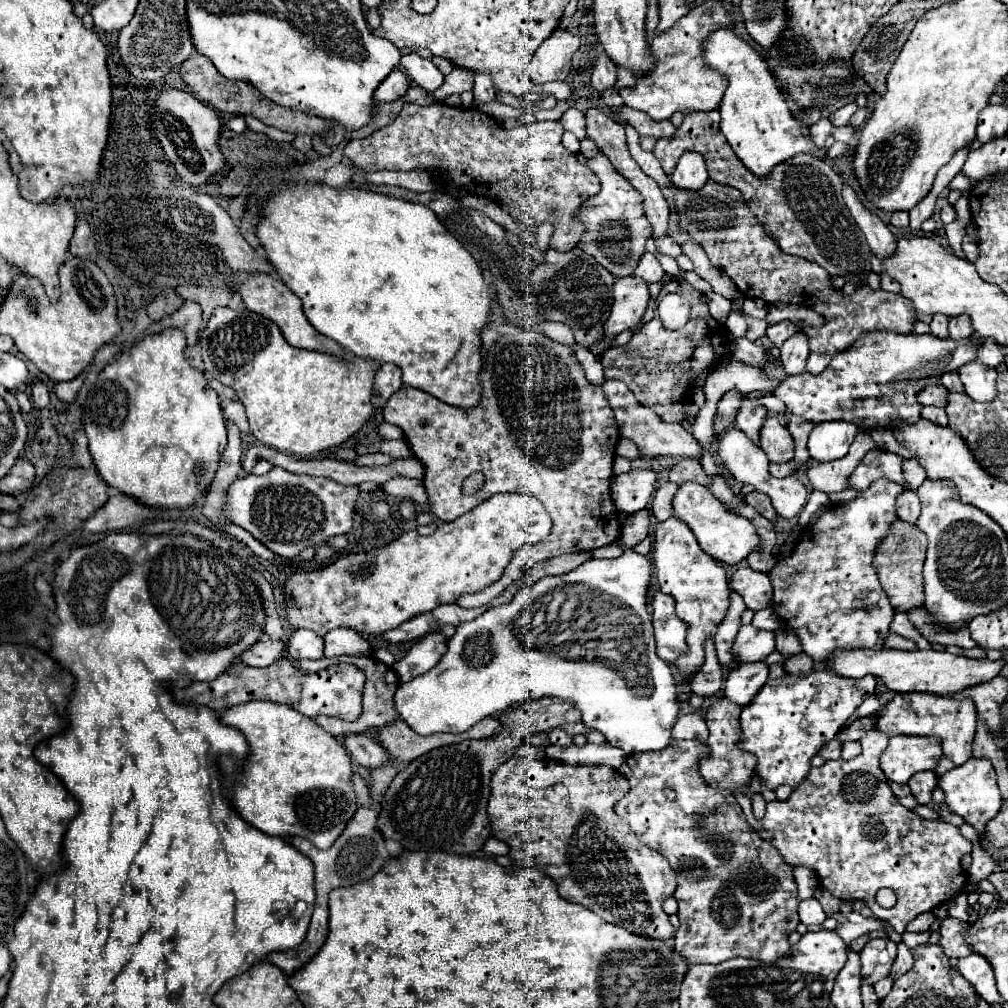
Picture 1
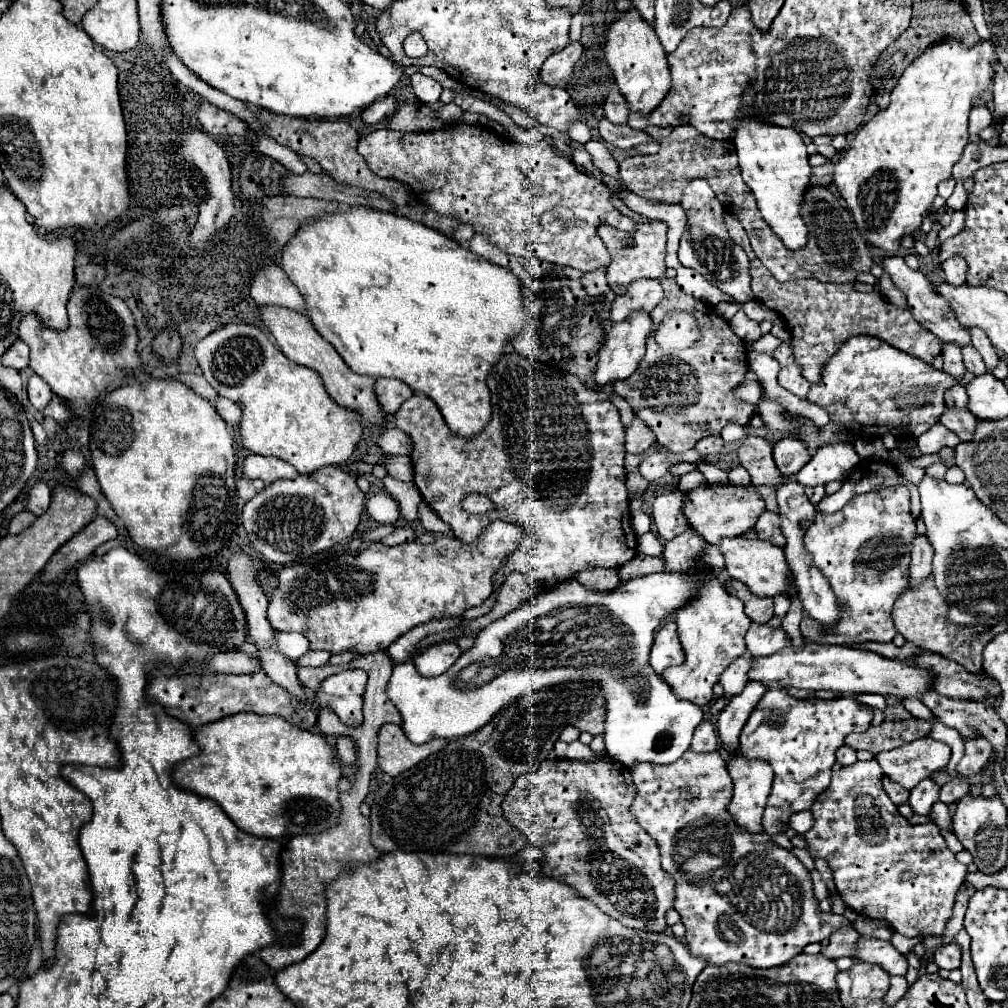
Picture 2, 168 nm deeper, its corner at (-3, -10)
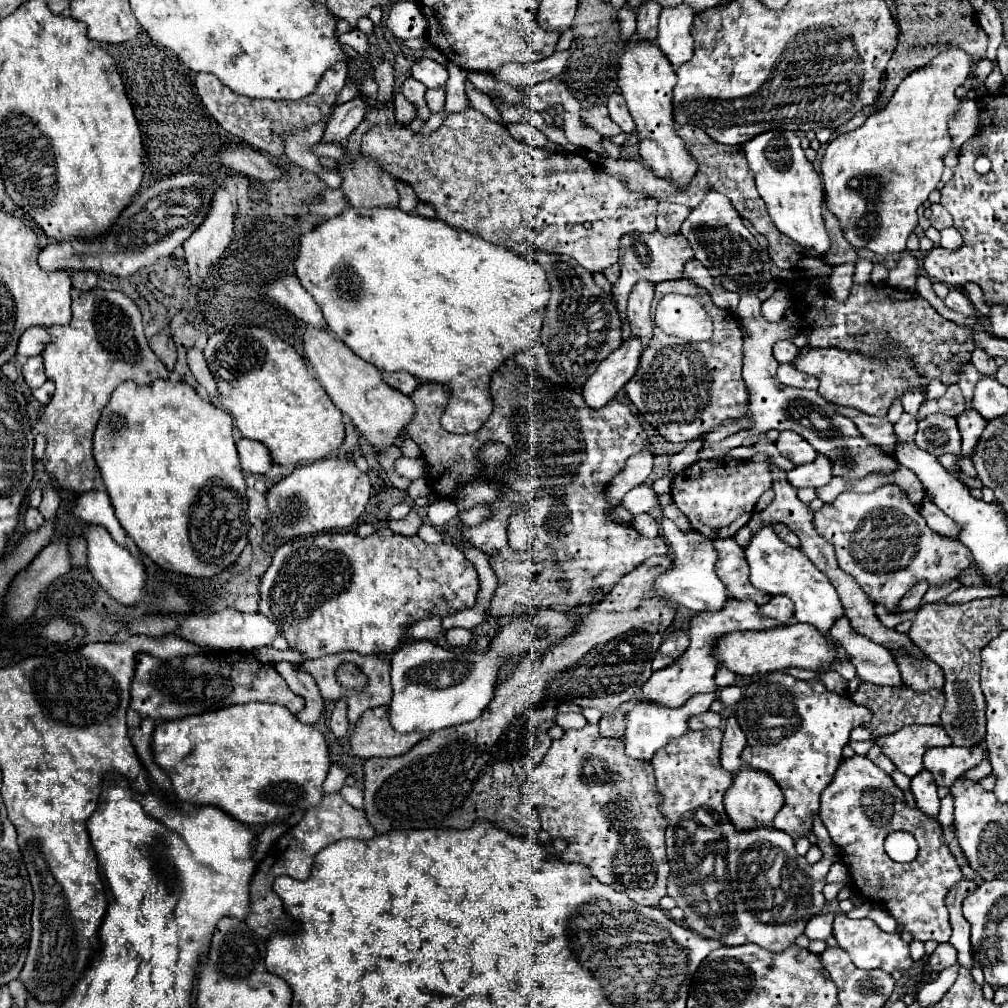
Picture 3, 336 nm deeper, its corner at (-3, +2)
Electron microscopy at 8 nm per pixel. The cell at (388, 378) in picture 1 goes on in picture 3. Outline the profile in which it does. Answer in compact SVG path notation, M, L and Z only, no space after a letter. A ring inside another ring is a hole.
M384 371L382 377L384 377L384 381L386 381L390 387L398 389L398 391L404 393L404 395L412 395L414 389L418 387L416 377L412 377L412 375L406 373L406 371L396 371L396 373L386 373L386 371Z

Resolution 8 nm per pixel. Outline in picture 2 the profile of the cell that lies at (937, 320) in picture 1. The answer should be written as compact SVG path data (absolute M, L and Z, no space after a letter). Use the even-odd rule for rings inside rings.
M944 343L942 345L942 359L944 359L944 371L954 375L954 377L964 377L966 367L962 363L960 347L954 343Z

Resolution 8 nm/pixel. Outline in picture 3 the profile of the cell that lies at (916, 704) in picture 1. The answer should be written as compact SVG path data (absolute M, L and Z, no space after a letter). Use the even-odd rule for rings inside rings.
M933 747L923 757L924 769L928 769L938 785L950 787L968 769L976 767L984 759L982 747Z

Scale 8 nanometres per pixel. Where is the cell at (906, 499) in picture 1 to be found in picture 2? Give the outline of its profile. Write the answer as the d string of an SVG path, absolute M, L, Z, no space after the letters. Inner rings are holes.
M916 533L912 539L912 553L910 553L910 585L916 585L924 575L932 573L932 545L926 535Z

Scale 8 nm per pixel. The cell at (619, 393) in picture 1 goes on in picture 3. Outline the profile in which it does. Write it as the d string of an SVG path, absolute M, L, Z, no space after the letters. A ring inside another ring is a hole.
M640 453L640 455L630 457L626 465L622 467L622 471L610 481L610 487L606 489L606 501L610 505L620 505L624 495L632 487L646 483L648 475L652 473L652 467L654 467L654 459L651 455Z

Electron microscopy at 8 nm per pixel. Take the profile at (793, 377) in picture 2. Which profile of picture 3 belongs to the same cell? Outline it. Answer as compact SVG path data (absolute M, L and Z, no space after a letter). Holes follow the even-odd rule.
M786 363L778 367L778 381L790 387L804 387L804 389L818 389L818 379L808 375L808 373L800 373L798 369L794 369L794 365Z

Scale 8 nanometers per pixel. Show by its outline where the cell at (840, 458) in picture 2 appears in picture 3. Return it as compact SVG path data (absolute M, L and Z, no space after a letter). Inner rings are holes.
M818 455L816 461L806 463L806 465L796 465L792 471L786 473L786 479L790 481L790 485L794 489L802 489L802 487L822 487L832 479L830 473L830 461L826 461L826 457Z

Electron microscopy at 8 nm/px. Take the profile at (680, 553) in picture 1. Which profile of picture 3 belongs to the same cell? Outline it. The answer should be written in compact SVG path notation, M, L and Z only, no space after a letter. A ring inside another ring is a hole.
M730 599L722 611L694 615L690 619L690 631L688 631L690 633L690 647L688 647L688 651L674 665L652 673L652 677L642 685L638 701L648 701L648 703L656 703L656 705L676 709L676 707L682 707L696 693L718 691L718 687L714 683L714 673L718 671L720 665L714 661L714 651L712 651L714 641L728 631L748 631L748 629L764 631L764 629L774 629L774 627L780 627L780 625L782 623L778 623L774 619L764 619L754 601L734 601L734 599Z

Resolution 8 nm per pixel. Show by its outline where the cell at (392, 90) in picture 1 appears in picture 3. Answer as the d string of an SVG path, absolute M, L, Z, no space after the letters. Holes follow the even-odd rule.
M356 97L348 103L336 105L336 109L332 111L332 115L324 127L322 143L344 143L344 141L348 141L352 131L364 119L364 113L366 113L366 103L362 101L362 97Z

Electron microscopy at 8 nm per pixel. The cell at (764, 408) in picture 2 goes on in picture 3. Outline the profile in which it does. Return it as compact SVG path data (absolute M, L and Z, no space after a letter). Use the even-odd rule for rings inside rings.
M740 295L740 305L736 309L740 329L743 337L743 369L742 376L746 389L748 389L748 415L752 417L750 425L742 428L738 433L733 434L717 444L721 449L732 449L742 445L742 439L752 437L752 435L764 435L770 429L776 431L794 431L800 437L804 437L820 455L828 457L832 461L832 475L834 477L846 477L846 479L862 479L866 475L878 473L878 475L890 475L894 473L900 463L884 453L878 445L872 445L864 441L862 433L854 425L852 419L836 413L836 407L826 401L818 391L808 391L806 395L802 389L796 387L786 387L776 379L776 369L778 361L774 361L774 355L770 353L774 341L778 339L792 339L798 333L804 331L802 323L790 325L786 321L770 323L762 317L760 311L762 301L758 295ZM854 471L854 475L852 475ZM848 473L848 475L844 475Z

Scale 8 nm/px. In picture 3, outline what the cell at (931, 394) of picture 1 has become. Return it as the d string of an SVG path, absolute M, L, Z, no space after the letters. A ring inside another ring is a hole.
M970 409L970 411L964 411L956 421L958 421L960 435L962 435L962 457L972 457L982 437L982 431L986 427L986 419L978 411Z

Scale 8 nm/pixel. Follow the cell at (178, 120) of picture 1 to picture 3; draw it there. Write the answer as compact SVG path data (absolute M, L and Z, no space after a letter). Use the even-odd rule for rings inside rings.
M222 187L216 191L212 209L206 217L206 221L200 225L200 229L196 229L186 241L184 241L184 259L188 265L188 277L192 285L198 285L202 281L206 281L210 277L210 271L216 267L218 259L224 255L224 251L230 245L232 239L232 229L234 229L234 207L232 207L232 199L228 195L228 191L224 191Z

